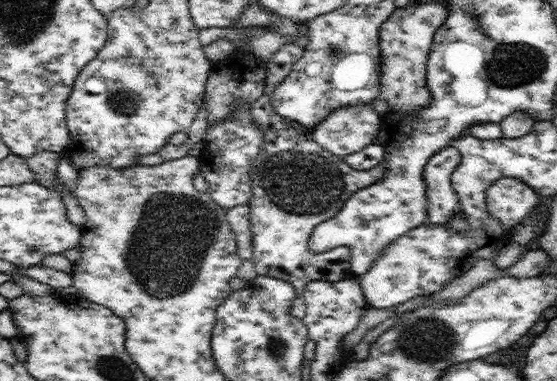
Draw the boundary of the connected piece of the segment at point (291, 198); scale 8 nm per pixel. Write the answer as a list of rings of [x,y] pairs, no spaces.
[[[289,41],[269,58],[267,64],[267,80],[264,86],[262,97],[256,100],[251,106],[251,118],[259,130],[263,131],[263,142],[259,154],[250,165],[250,179],[252,195],[248,202],[250,210],[250,225],[253,241],[252,261],[255,263],[257,274],[285,280],[293,285],[296,292],[296,299],[291,307],[291,314],[295,318],[305,318],[306,304],[303,298],[305,285],[314,280],[337,282],[354,277],[350,267],[350,248],[347,246],[336,246],[324,253],[311,252],[308,247],[313,229],[319,223],[333,218],[347,199],[359,189],[365,189],[380,180],[383,180],[387,161],[384,158],[375,168],[371,170],[355,170],[342,163],[343,158],[335,156],[332,152],[326,151],[315,142],[311,131],[305,126],[299,125],[290,118],[281,116],[271,104],[271,95],[276,86],[281,84],[295,66],[295,63],[303,56],[303,43]]]

